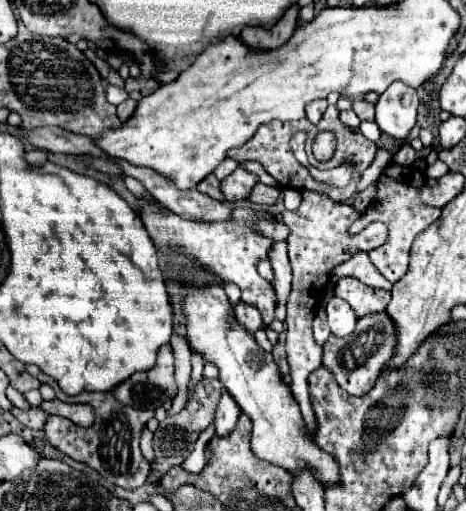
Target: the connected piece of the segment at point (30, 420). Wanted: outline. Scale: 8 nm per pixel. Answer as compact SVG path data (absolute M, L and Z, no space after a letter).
M30 407L26 411L20 409L20 423L30 429L44 429L46 419L48 419L48 413L42 411L40 407Z

